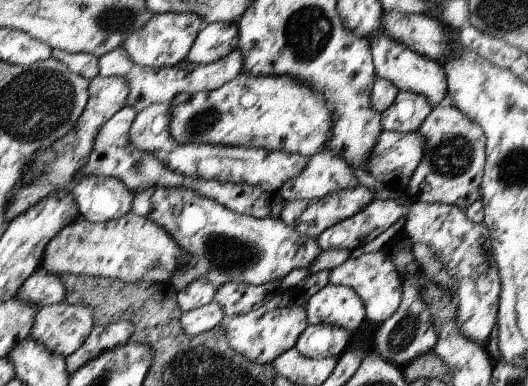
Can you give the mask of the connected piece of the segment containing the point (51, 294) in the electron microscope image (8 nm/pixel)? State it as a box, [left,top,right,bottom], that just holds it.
[17,269,66,309]

